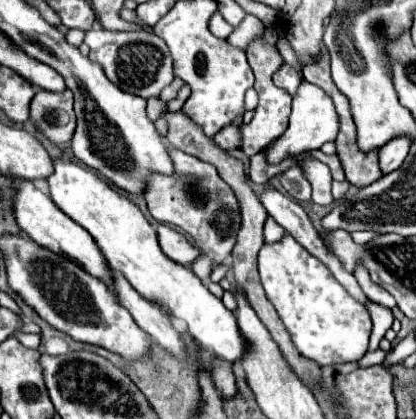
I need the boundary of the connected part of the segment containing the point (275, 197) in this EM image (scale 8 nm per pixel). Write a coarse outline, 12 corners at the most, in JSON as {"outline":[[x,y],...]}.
{"outline":[[262,191],[260,201],[358,303],[370,303],[356,277],[320,243],[320,233],[294,199]]}

